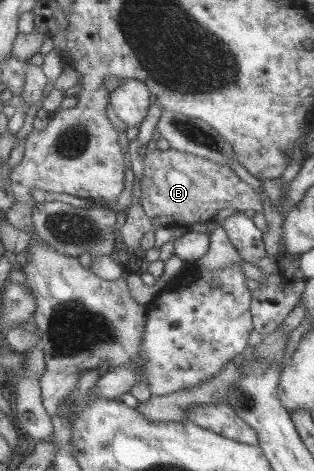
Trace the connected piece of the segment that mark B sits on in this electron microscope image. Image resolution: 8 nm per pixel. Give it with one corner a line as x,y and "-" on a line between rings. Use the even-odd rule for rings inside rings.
155,147
154,150
147,152
144,162
146,168
141,179
141,201
154,223
154,229
163,226
188,229
192,223
213,220
219,209
227,207
238,212
254,213
259,213
263,209
262,195
241,180
233,170
215,160
171,147
168,150

